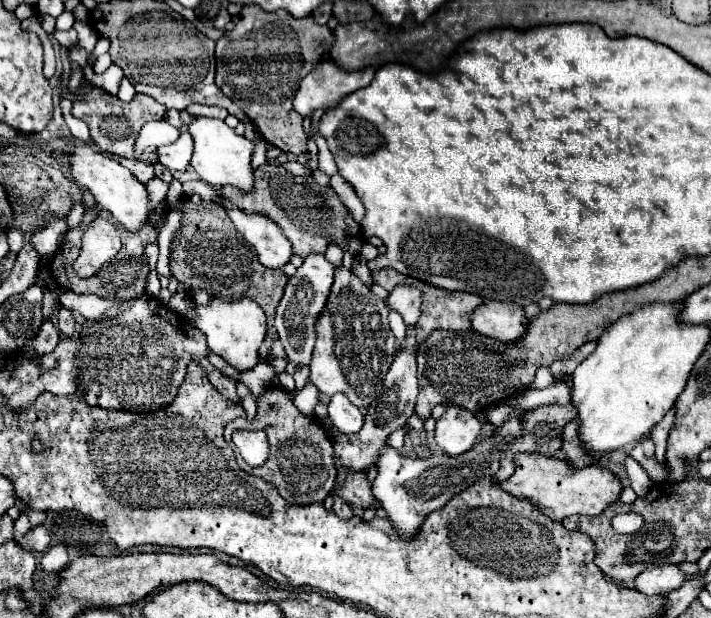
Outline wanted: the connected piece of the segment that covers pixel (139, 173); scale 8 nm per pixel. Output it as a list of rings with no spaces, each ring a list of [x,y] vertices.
[[[118,159],[124,167],[128,167],[132,171],[132,175],[140,181],[140,183],[148,183],[154,177],[154,167],[150,163],[144,161],[136,161],[136,159]]]

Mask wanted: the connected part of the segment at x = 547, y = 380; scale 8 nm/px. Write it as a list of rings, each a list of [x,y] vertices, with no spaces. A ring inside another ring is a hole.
[[[540,367],[536,371],[536,377],[534,377],[534,383],[532,383],[530,389],[542,389],[542,387],[550,387],[550,385],[554,385],[554,379],[552,379],[550,371],[546,367]]]

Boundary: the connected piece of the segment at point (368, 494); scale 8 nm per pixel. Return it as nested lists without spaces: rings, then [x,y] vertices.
[[[350,471],[350,473],[346,475],[344,483],[342,483],[342,485],[336,485],[330,495],[334,495],[334,491],[336,491],[336,495],[342,497],[346,503],[358,505],[358,507],[364,507],[364,509],[368,509],[370,505],[376,503],[374,495],[372,495],[372,489],[370,489],[370,483],[368,483],[368,479],[366,479],[364,473]]]

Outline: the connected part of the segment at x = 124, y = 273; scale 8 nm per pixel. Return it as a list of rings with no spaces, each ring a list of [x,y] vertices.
[[[146,223],[140,229],[140,233],[124,233],[122,235],[122,249],[118,251],[116,259],[110,261],[110,263],[106,263],[106,267],[102,267],[96,275],[92,275],[88,279],[80,279],[78,275],[66,273],[66,267],[54,267],[52,265],[52,271],[56,275],[56,283],[62,289],[70,289],[72,293],[78,293],[78,295],[92,293],[92,295],[98,295],[102,299],[118,299],[118,301],[138,299],[146,291],[146,279],[148,279],[148,273],[150,273],[148,261],[144,257],[144,247],[146,247],[148,241],[156,243],[158,241],[158,233],[156,233],[156,229],[152,225]]]

